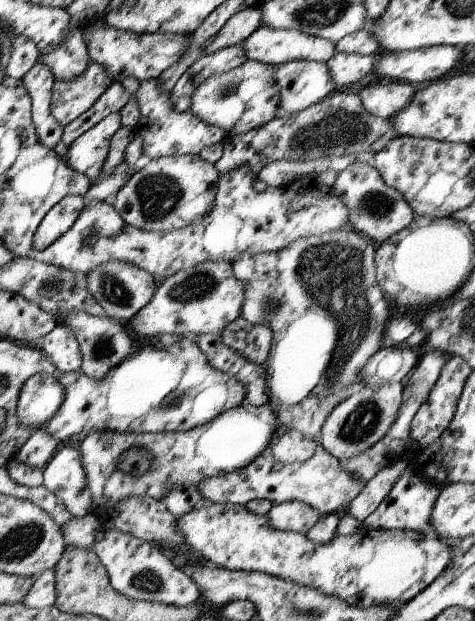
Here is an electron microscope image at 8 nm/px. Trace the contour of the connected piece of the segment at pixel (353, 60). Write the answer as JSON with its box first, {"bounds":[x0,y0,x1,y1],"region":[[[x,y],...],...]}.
{"bounds":[328,52,377,88],"region":[[[337,52],[328,60],[330,74],[334,78],[334,85],[340,88],[343,83],[354,83],[367,74],[373,73],[377,56],[367,56],[355,53],[338,54]]]}

